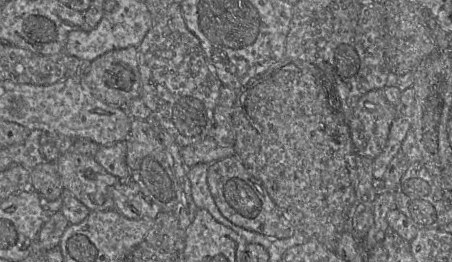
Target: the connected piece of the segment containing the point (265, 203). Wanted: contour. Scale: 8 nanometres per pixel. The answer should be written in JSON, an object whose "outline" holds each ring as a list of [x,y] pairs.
{"outline":[[[236,155],[209,164],[207,182],[218,209],[235,225],[279,239],[291,237],[297,230],[272,201],[263,184],[249,173]]]}

